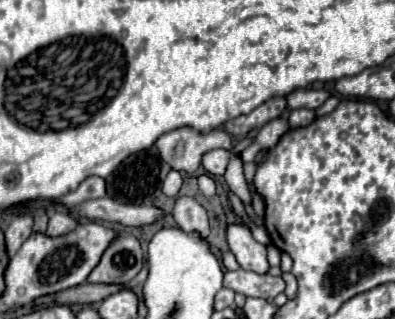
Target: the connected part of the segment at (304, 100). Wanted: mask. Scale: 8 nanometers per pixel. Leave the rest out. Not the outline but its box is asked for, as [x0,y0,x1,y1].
[288,90,332,110]

